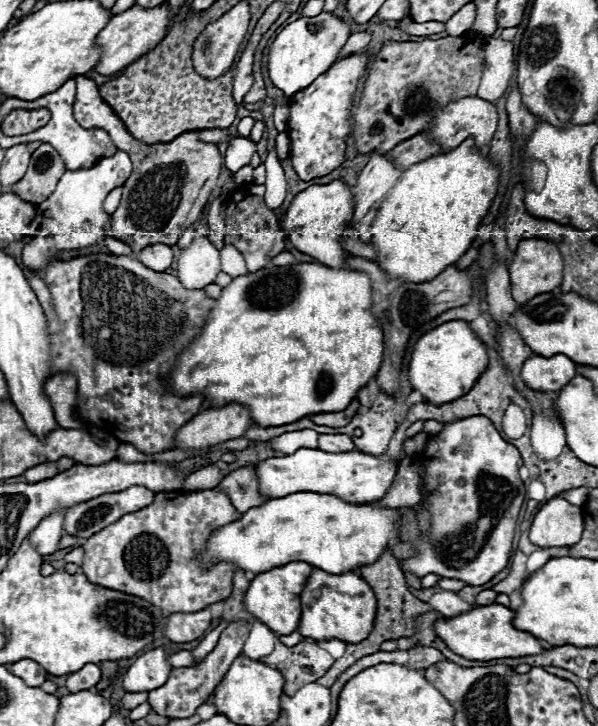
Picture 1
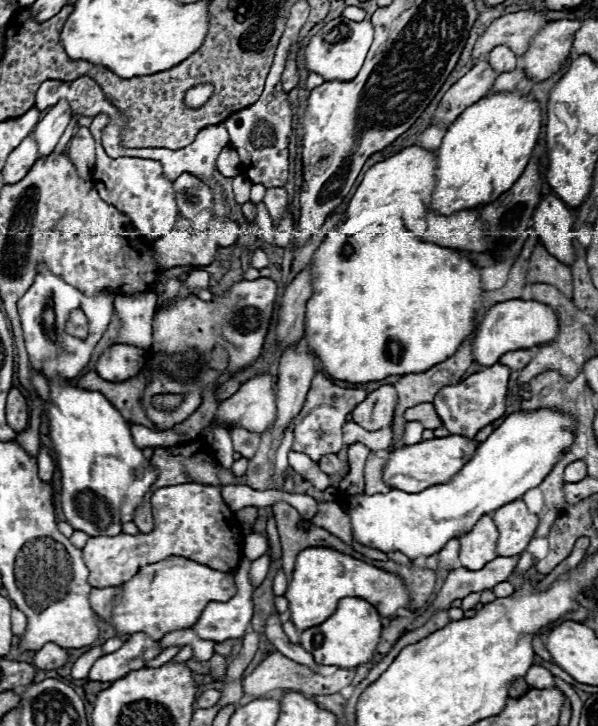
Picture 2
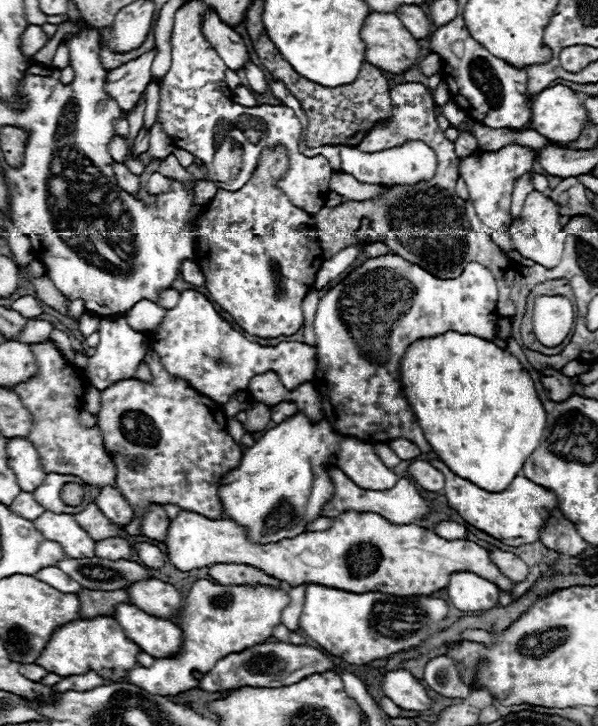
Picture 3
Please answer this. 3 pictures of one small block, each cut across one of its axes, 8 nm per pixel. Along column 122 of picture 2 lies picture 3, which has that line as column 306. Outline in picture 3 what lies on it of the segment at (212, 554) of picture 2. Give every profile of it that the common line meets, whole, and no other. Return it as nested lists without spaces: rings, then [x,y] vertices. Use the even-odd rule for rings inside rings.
[[[180,510],[174,520],[168,522],[168,532],[164,540],[168,548],[168,560],[182,572],[212,566],[218,562],[246,562],[250,566],[258,566],[266,574],[282,580],[288,586],[300,586],[318,582],[330,588],[346,590],[346,592],[384,592],[390,596],[410,598],[410,596],[430,596],[436,590],[442,590],[454,570],[474,570],[474,574],[482,574],[482,578],[490,578],[490,582],[498,582],[500,590],[512,590],[512,582],[490,562],[488,550],[470,542],[470,540],[446,540],[436,532],[416,526],[416,524],[392,524],[380,514],[374,512],[344,512],[334,518],[334,524],[324,532],[304,532],[296,538],[284,538],[282,542],[272,544],[252,544],[244,530],[232,520],[210,520],[202,514]]]

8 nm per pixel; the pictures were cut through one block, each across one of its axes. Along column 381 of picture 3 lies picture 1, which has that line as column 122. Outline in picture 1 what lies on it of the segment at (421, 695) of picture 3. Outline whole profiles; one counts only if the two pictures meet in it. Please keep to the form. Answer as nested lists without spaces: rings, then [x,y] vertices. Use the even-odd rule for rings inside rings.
[[[152,648],[144,652],[124,674],[122,678],[124,690],[126,692],[134,692],[134,690],[148,692],[148,690],[162,686],[172,672],[172,666],[168,662],[170,654],[172,652],[168,648]]]

